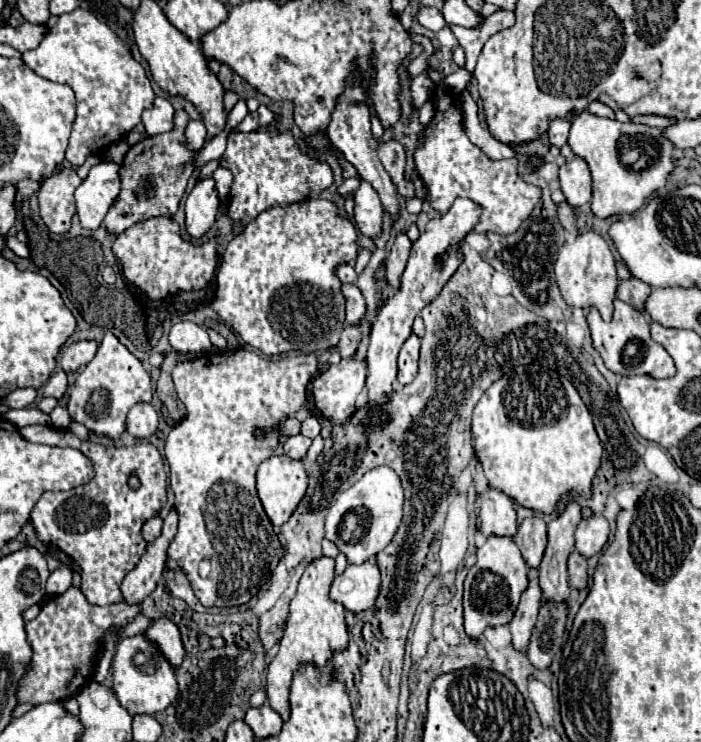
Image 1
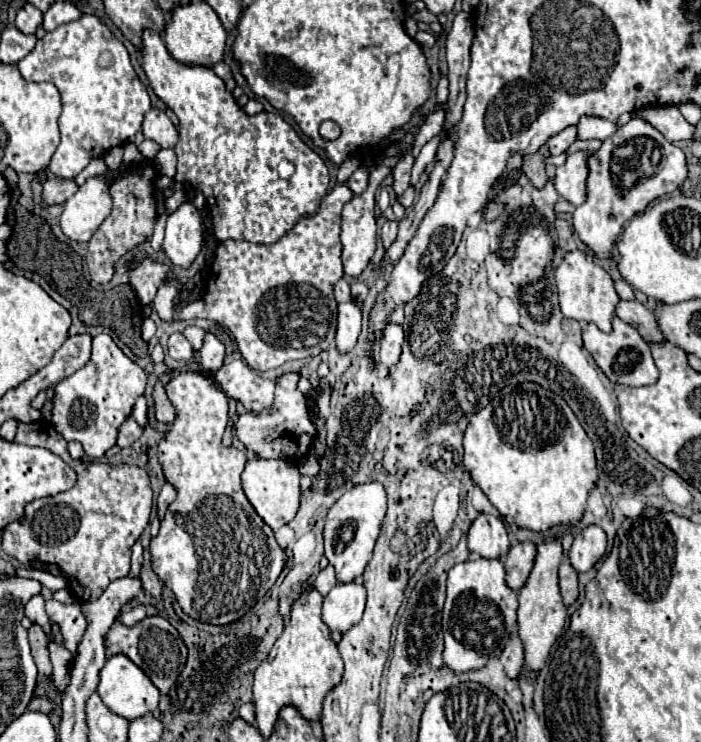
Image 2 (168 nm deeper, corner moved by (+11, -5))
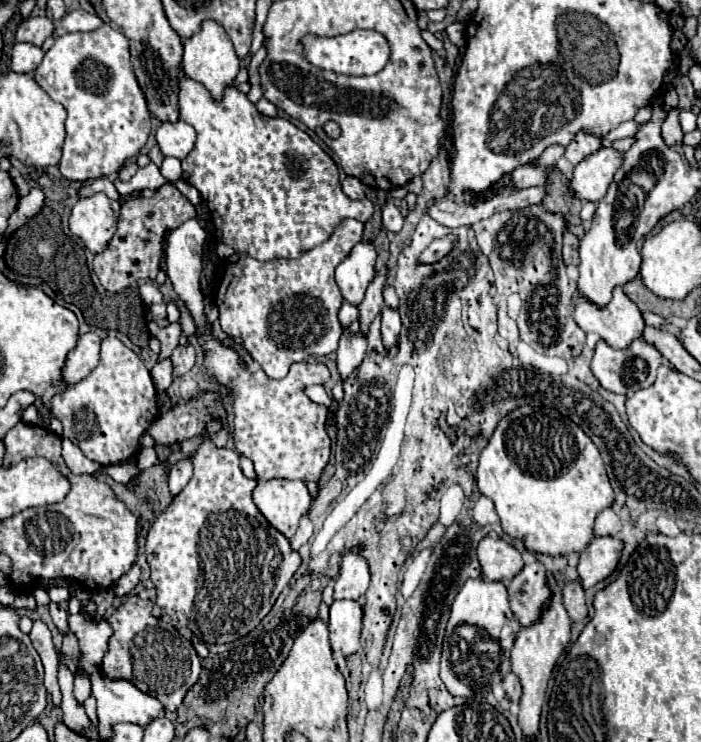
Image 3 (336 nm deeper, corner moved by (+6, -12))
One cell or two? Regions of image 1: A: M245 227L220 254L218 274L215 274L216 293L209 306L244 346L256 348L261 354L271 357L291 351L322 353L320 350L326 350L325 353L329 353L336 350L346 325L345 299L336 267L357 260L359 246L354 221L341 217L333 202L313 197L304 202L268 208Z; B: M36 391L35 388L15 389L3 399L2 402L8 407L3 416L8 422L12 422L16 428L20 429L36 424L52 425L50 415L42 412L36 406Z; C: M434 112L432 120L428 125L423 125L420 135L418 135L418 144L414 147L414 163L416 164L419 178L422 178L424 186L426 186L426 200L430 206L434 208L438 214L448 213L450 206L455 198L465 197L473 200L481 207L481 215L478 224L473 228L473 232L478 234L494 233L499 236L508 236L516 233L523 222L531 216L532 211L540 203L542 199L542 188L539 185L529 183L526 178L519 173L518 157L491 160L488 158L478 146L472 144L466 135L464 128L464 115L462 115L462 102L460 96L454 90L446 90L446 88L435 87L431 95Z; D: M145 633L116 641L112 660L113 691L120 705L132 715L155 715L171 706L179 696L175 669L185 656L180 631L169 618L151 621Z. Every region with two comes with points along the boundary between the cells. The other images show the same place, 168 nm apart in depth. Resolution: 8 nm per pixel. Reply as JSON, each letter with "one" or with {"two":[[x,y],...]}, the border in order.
{"A":"one","B":{"two":[[35,405],[21,407],[8,408]]},"C":"one","D":{"two":[[145,632],[145,635],[158,646],[159,650],[175,668]]}}

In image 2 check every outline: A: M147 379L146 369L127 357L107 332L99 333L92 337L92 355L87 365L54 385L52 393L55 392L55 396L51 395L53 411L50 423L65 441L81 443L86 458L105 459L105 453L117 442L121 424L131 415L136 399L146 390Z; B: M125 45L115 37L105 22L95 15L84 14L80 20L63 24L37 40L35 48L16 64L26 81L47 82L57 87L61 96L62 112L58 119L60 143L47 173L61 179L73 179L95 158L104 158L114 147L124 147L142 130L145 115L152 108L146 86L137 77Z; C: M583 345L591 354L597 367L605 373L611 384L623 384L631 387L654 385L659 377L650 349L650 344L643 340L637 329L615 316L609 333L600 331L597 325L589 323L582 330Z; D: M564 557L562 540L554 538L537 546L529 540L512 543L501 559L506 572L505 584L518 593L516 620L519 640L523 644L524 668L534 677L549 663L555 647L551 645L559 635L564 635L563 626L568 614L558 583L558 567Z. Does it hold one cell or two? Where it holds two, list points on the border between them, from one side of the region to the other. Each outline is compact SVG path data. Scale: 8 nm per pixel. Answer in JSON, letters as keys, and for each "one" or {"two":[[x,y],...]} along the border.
{"A":"one","B":"one","C":"one","D":{"two":[[536,546],[532,569],[518,592]]}}

